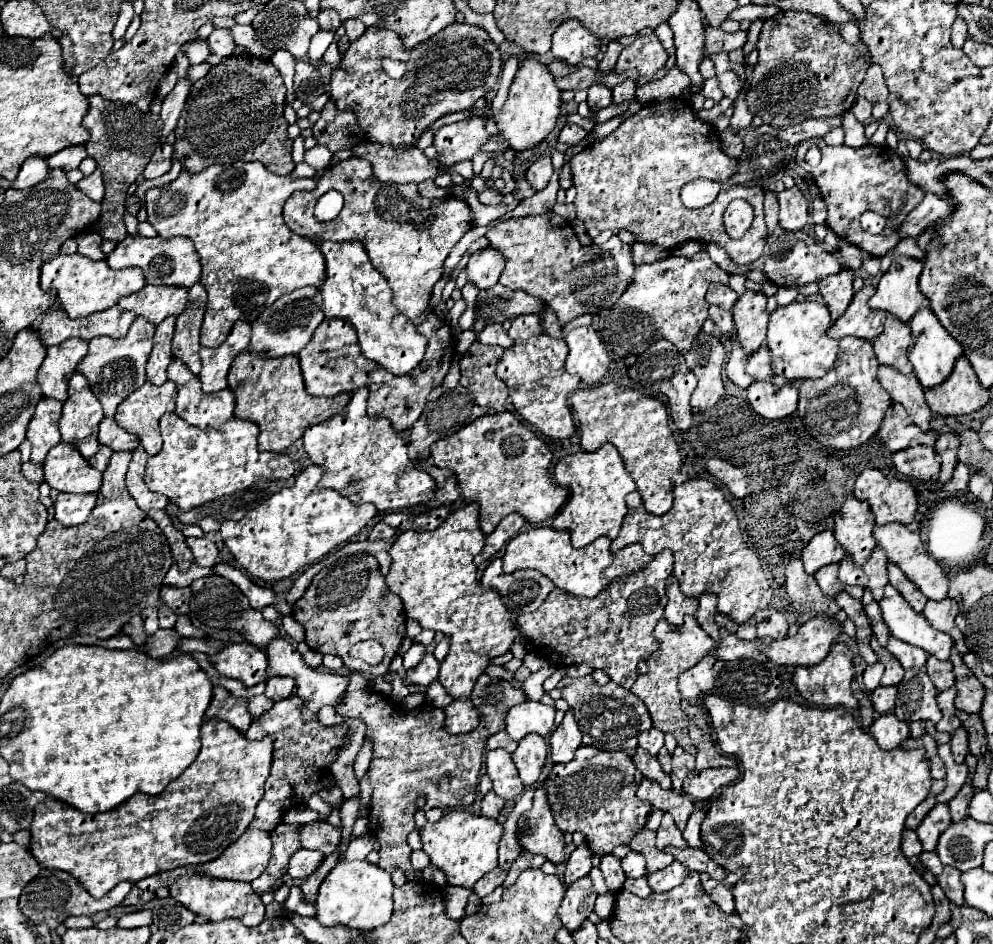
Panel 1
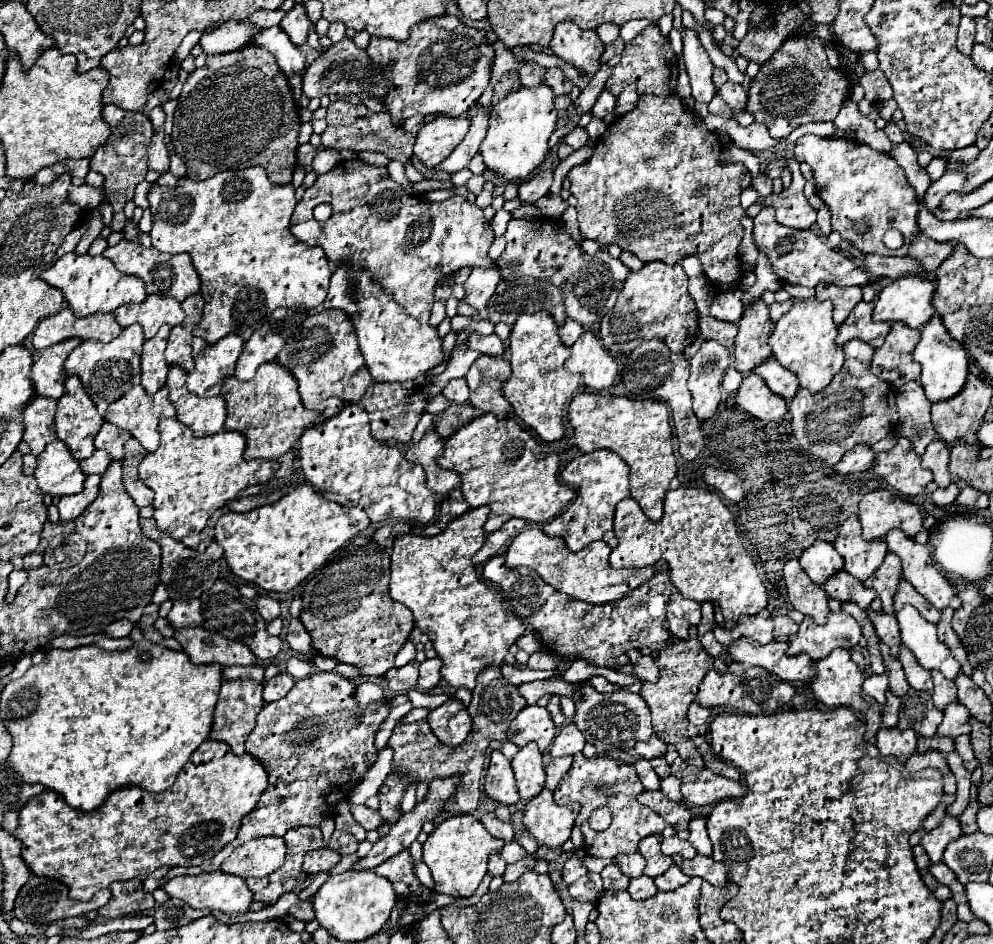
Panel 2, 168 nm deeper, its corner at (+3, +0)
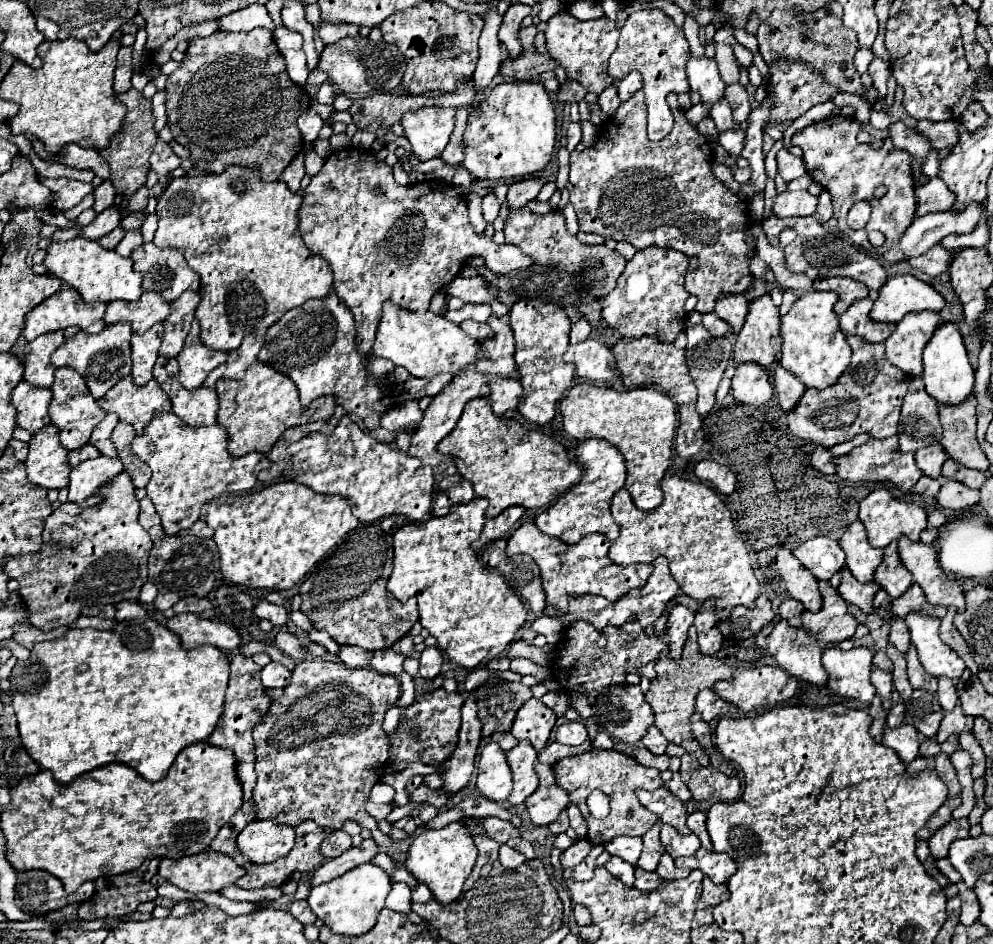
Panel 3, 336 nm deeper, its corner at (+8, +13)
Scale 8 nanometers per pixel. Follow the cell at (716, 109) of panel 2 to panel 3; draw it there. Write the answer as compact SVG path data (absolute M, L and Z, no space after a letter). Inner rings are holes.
M720 98L716 104L710 106L710 116L712 116L712 120L716 122L718 132L728 130L728 128L738 128L738 126L740 126L740 124L732 118L730 106L728 106L728 102L726 102L724 98Z

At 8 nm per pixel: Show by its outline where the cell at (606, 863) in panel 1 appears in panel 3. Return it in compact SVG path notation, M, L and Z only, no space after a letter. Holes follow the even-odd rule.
M610 856L610 860L604 864L604 868L608 872L612 872L624 884L628 884L628 886L634 884L634 866L630 866L628 862L624 862L624 860L616 858L616 856Z

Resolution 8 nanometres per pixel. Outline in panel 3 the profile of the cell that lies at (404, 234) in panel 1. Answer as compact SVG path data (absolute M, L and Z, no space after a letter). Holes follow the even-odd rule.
M352 146L334 150L326 158L322 170L312 176L298 210L298 230L306 246L330 264L334 272L334 290L354 314L356 342L362 354L368 354L372 348L384 300L392 300L396 306L406 310L426 312L432 296L456 278L462 264L472 256L482 256L486 268L498 274L508 274L510 270L532 264L532 258L528 258L518 246L498 246L486 234L474 232L468 222L466 200L456 186L442 186L436 180L400 186L388 164L378 162L372 152L356 150Z

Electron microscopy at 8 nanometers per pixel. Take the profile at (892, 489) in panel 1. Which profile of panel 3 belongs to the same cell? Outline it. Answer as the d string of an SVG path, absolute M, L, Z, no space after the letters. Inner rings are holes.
M888 488L872 490L866 498L860 500L860 520L868 530L868 542L874 548L886 548L892 540L900 536L908 536L910 540L920 540L920 532L928 526L926 524L926 510L914 502L904 502L892 496Z

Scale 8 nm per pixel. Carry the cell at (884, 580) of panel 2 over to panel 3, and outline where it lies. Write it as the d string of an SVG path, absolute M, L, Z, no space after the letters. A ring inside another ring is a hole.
M894 542L886 548L884 560L874 574L874 582L880 584L890 598L898 598L912 584L912 574L902 566Z

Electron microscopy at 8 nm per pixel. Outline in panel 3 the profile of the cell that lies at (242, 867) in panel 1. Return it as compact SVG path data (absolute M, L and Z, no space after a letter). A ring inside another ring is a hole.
M270 820L250 822L236 838L238 850L254 864L268 864L286 856L294 846L294 828Z

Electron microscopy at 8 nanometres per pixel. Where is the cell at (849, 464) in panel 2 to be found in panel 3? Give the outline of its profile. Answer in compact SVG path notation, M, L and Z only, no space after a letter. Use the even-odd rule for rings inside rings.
M818 446L812 452L812 466L822 472L822 474L836 474L836 462L834 462L834 454L830 454L830 450L826 450L824 446Z

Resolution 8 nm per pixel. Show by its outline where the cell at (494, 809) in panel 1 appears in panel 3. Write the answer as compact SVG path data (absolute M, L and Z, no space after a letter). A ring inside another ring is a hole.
M488 816L482 820L482 826L486 830L486 834L496 840L498 844L504 844L508 838L516 838L518 836L518 828L508 822L508 820L500 820L500 818L494 818L494 816Z

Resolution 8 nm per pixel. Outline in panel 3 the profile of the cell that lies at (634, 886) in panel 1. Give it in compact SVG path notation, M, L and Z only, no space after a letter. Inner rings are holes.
M636 868L636 874L634 876L636 876L634 888L644 890L644 892L650 892L650 890L654 890L654 888L658 888L662 884L662 878L656 872L646 872L646 870Z

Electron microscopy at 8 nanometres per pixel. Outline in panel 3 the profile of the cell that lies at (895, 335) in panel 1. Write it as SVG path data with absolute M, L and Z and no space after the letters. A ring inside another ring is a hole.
M936 312L906 314L884 342L890 364L910 376L918 376L922 372L922 348L932 338L940 322L942 320Z

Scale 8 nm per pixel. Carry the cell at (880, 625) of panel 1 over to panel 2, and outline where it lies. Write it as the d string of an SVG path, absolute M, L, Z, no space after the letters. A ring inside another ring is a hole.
M875 599L867 611L869 619L875 625L875 631L879 635L879 639L891 647L891 655L899 657L899 649L901 649L901 635L899 635L899 625L897 625L897 617L895 615L887 615L881 609L881 601Z

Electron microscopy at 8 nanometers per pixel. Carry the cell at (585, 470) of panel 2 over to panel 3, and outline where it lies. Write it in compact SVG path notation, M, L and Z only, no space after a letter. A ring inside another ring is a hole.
M584 440L574 450L574 456L584 470L582 480L566 494L562 494L550 508L540 512L536 516L536 526L540 528L540 532L558 538L564 544L576 544L580 538L592 532L602 532L608 536L608 540L616 540L620 526L612 520L610 500L624 486L626 462L620 450L606 440Z

